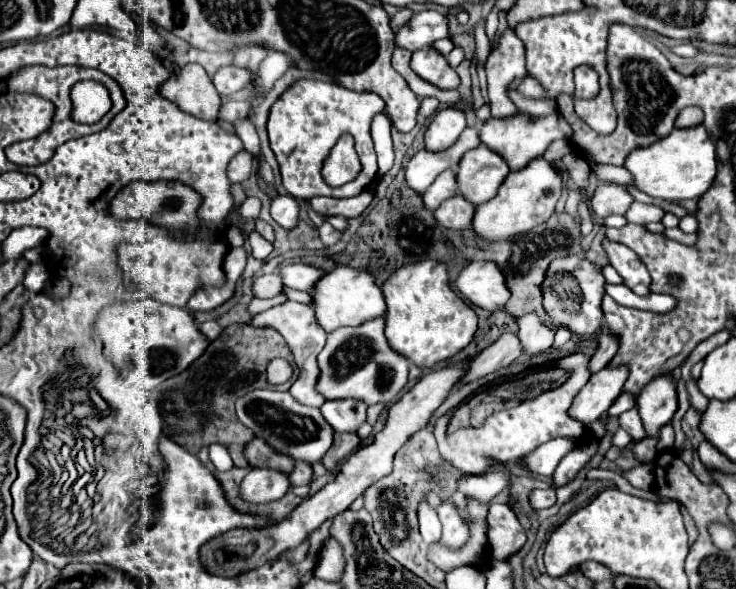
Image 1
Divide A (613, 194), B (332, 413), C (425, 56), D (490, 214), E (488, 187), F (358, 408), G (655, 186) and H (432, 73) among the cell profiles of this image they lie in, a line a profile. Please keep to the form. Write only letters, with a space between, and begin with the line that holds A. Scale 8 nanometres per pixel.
A
B F
C H
D
E
G

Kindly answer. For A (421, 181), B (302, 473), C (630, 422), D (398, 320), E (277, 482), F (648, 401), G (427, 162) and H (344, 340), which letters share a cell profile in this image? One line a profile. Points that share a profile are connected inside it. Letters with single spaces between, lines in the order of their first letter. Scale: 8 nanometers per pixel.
A G
B
C
D
E
F
H

